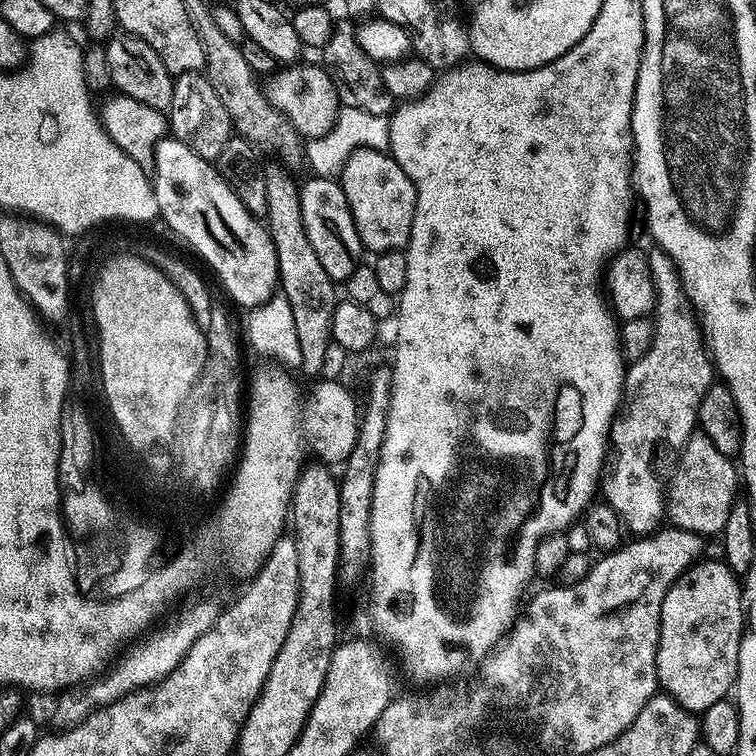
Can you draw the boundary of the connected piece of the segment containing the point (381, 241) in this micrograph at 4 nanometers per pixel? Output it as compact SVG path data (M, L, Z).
M359 148L346 158L338 179L346 194L361 245L367 251L369 248L372 254L407 249L410 226L416 213L416 191L414 182L406 170L398 166L396 159L378 148Z

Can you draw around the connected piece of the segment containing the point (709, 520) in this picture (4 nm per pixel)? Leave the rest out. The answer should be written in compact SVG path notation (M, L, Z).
M697 430L689 436L688 440L679 449L680 457L676 460L676 469L672 472L672 477L666 480L666 516L669 521L675 527L686 530L687 532L696 532L700 536L705 538L711 538L712 535L723 533L724 527L726 526L726 518L730 518L730 506L736 503L738 499L738 493L736 493L736 484L738 488L738 468L735 463L729 457L722 454L722 450L718 450L718 446L714 446L714 442L710 442L710 438L706 438L703 432Z

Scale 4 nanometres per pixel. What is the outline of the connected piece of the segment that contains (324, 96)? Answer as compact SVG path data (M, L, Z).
M293 62L281 67L263 81L262 87L268 101L294 125L299 135L316 139L331 130L342 105L328 69L319 63L302 63Z

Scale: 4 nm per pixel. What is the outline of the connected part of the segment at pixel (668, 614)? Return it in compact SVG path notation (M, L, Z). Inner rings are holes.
M723 562L704 563L693 564L670 586L660 607L660 641L656 651L657 685L663 695L693 714L701 714L719 700L729 699L736 686L738 650L744 637L744 598L737 573Z

